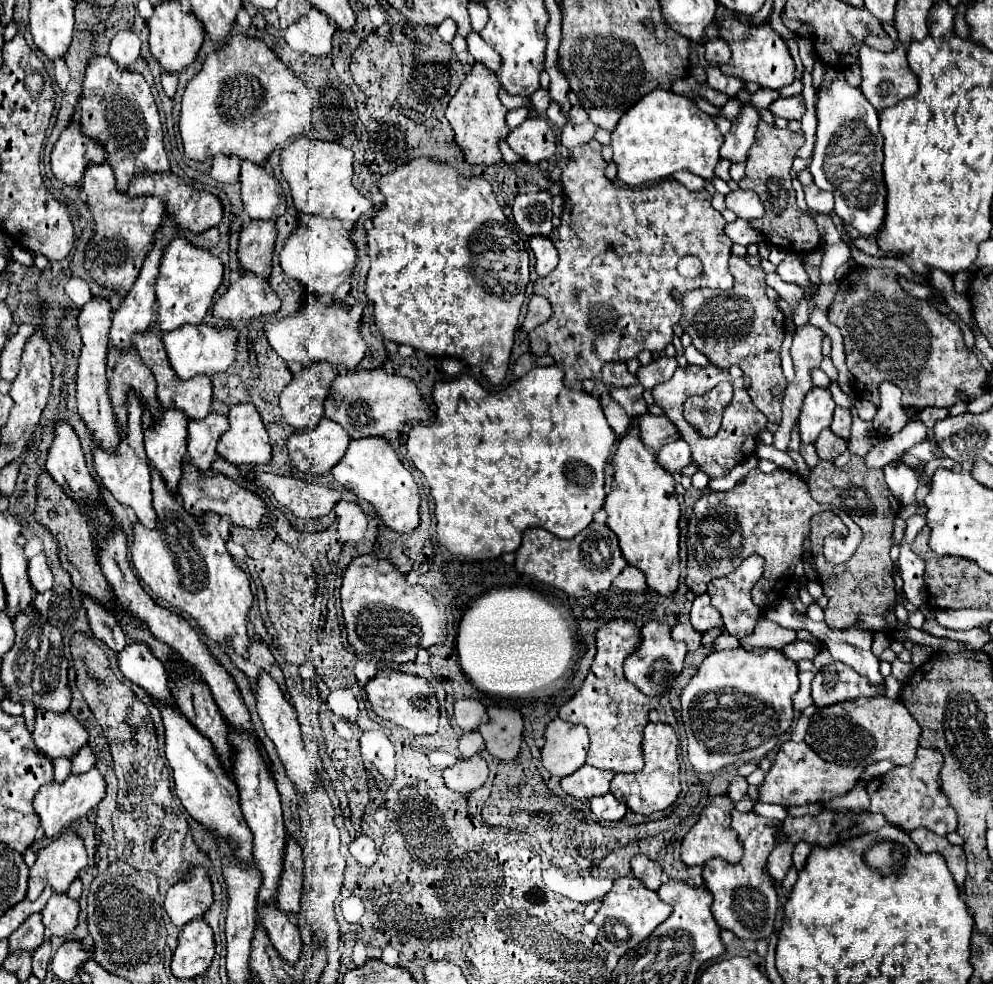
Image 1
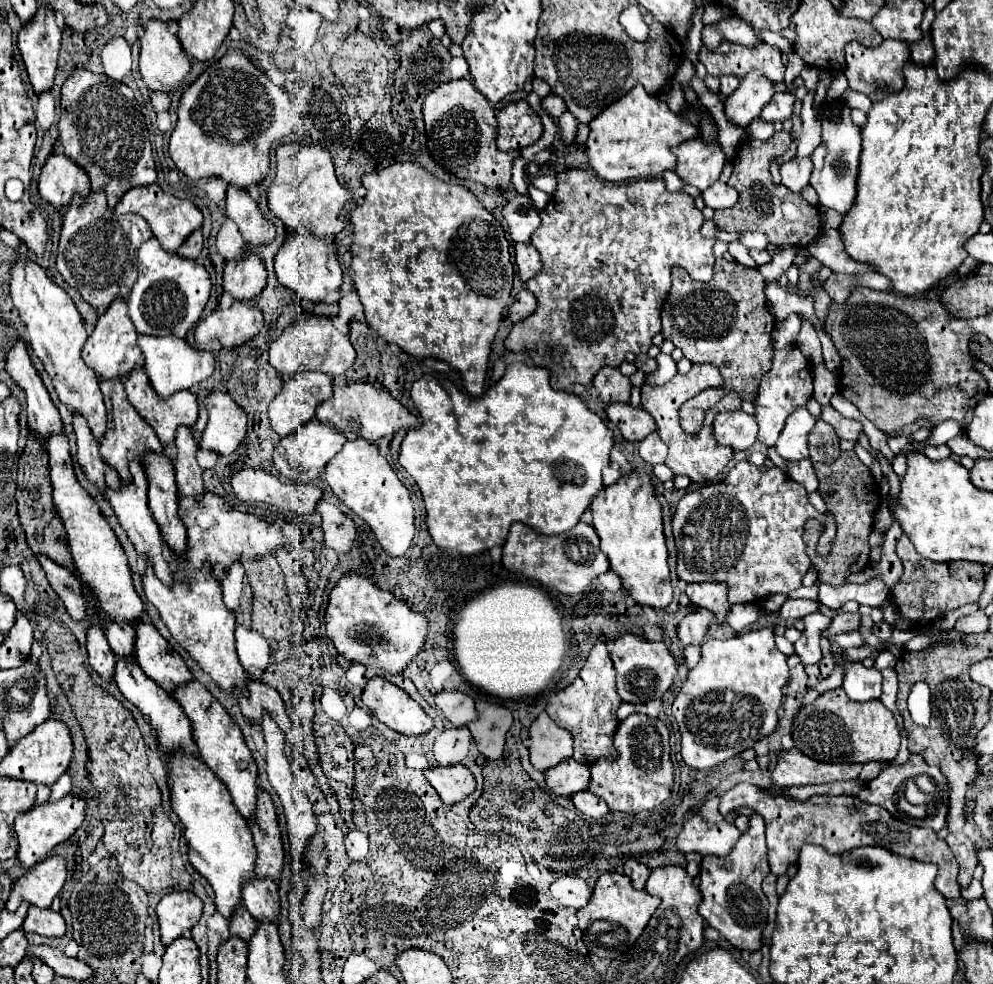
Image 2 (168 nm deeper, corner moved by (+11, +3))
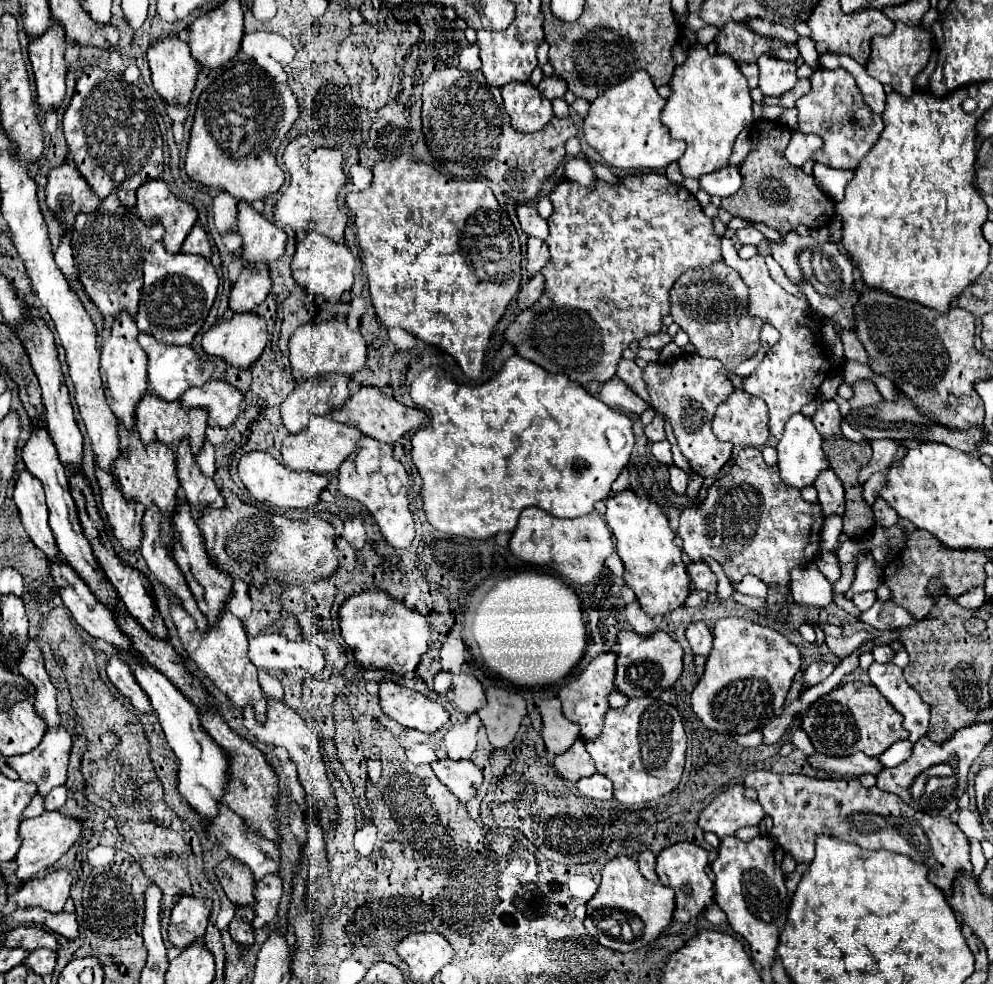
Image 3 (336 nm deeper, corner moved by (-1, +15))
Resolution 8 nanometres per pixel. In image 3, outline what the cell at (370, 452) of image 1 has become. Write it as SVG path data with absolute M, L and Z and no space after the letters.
M363 436L359 440L355 458L351 454L339 468L337 490L351 500L357 500L361 506L365 506L371 512L383 538L393 548L409 548L415 538L415 524L409 512L409 488L407 488L411 486L411 478L403 468L403 464L397 462L391 452L393 448L389 444L381 444L373 438Z

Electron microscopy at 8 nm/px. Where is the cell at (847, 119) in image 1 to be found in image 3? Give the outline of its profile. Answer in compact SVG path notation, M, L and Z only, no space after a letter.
M815 162L813 178L817 180L819 188L827 192L827 196L831 196L835 202L841 202L843 194L845 194L845 186L853 180L853 172L851 170L835 170L835 168Z

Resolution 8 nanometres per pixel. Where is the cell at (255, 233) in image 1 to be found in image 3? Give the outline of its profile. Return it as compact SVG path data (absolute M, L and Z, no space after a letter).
M245 266L233 284L229 296L229 310L235 314L253 312L271 290L271 276L265 266Z

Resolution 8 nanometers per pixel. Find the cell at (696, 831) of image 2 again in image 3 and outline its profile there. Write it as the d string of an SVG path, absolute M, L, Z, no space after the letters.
M743 784L721 792L699 814L699 826L705 832L715 832L719 838L731 836L737 828L743 826L759 826L765 818L765 812L757 800L747 800L743 792Z

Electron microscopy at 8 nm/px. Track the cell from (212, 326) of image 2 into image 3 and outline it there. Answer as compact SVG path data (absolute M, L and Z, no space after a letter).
M245 312L245 314L239 314L239 316L231 316L231 320L221 320L221 324L217 324L209 332L205 332L201 348L203 348L205 354L221 358L223 362L227 362L233 368L247 370L263 354L265 344L267 344L267 324L265 324L265 320L261 320L255 314Z

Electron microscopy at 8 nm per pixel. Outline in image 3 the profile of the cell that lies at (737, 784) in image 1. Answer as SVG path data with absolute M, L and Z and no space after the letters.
M767 770L747 774L743 784L757 790L763 810L773 818L773 840L777 840L797 864L809 864L815 858L815 838L829 834L865 850L883 848L925 864L929 868L927 880L943 892L951 890L961 870L971 872L967 836L951 818L933 818L913 810L899 796L883 792L877 786L863 788L855 778L809 778L801 774L773 774Z

